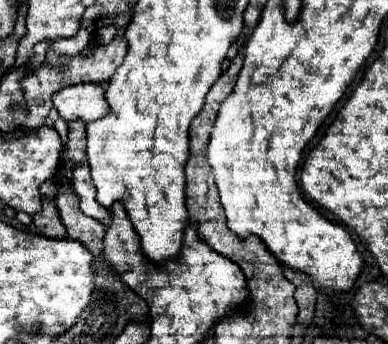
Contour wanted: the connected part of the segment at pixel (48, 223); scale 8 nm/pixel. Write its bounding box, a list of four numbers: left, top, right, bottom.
[32,198,66,238]

